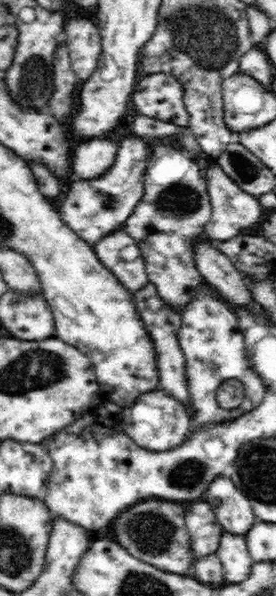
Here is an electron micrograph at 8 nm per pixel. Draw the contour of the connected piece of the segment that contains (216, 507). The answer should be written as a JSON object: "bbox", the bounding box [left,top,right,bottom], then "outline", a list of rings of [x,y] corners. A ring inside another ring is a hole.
{"bbox":[203,476,257,536],"outline":[[[229,476],[213,481],[203,501],[214,510],[215,517],[227,533],[245,536],[257,521],[247,497]]]}

